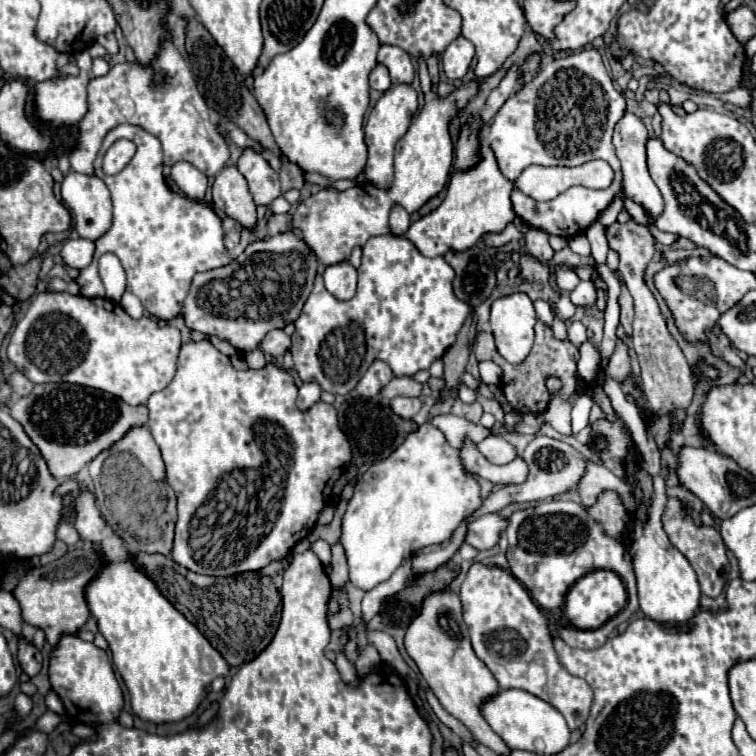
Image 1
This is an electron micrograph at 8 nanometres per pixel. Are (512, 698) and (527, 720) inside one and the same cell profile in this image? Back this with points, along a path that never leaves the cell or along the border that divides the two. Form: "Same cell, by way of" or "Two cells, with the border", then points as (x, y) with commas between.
Same cell, by way of (519, 709)

